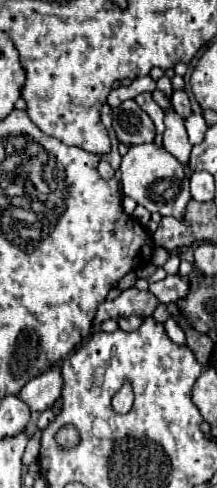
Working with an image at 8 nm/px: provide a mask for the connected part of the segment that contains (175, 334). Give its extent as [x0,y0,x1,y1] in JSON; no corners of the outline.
[164,319,186,347]

